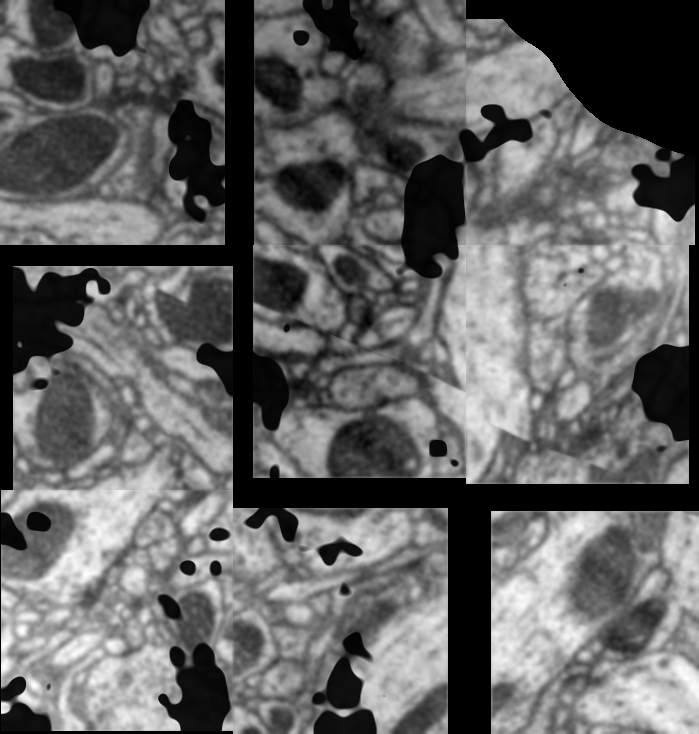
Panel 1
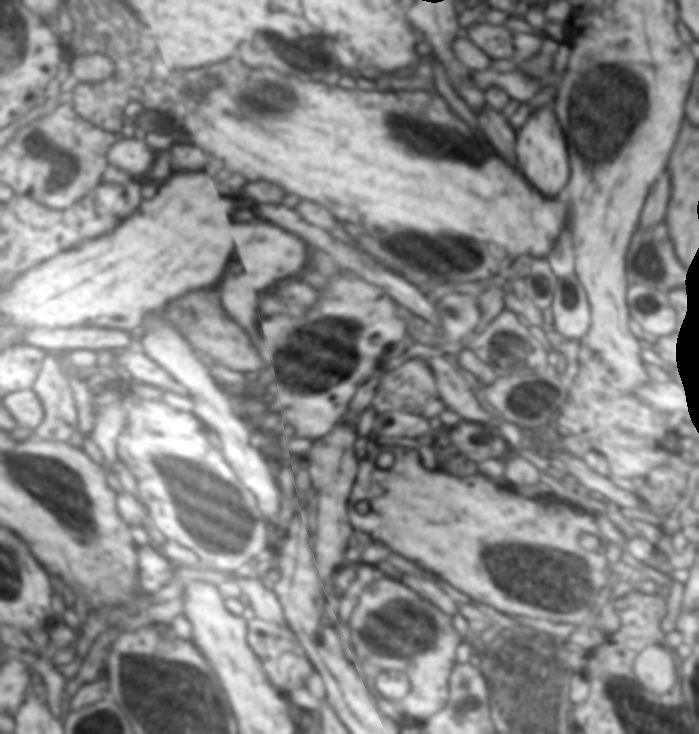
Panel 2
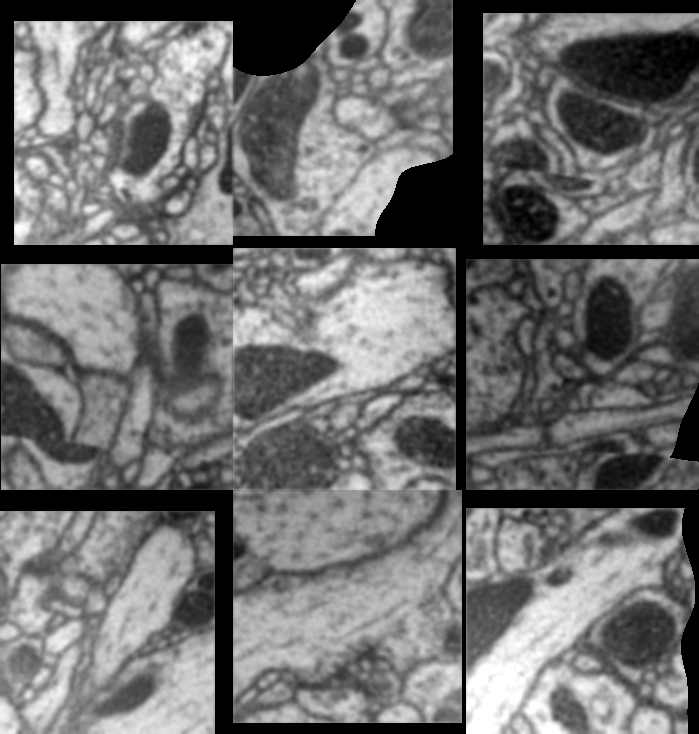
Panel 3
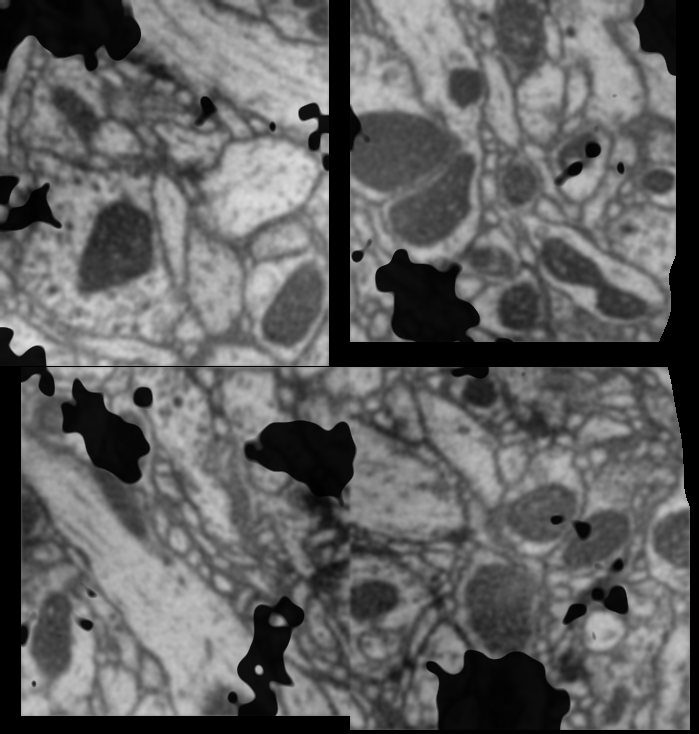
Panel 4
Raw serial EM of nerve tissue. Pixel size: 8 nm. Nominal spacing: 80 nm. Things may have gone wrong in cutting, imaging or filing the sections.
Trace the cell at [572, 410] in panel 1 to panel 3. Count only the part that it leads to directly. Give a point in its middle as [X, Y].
[402, 717]

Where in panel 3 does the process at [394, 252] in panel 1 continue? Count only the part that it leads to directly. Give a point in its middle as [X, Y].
[473, 551]

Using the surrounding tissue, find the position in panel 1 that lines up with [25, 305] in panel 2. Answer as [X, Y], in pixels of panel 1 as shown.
[469, 260]

